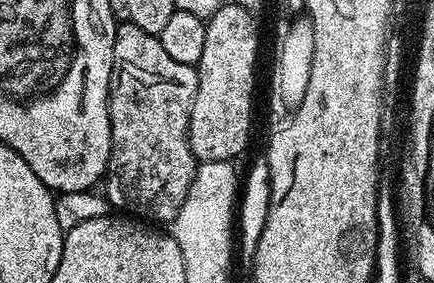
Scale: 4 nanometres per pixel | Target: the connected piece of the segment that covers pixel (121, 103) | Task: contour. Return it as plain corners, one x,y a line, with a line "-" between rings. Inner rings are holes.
118,24
116,38
114,39
114,65
110,75
110,157
106,163
106,174
104,177
104,195
109,202
111,209
117,210
122,214
129,214
134,218
141,218
146,222
162,222
166,220
173,222
180,206
186,197
187,190
190,188
191,181
194,180
194,169
196,161
190,149
190,139
188,138
188,122
190,121
190,107
196,94
198,85
198,69
193,64
184,62
172,62
172,57
164,51
164,46
160,46
157,35
148,30
140,30
140,26
131,24

